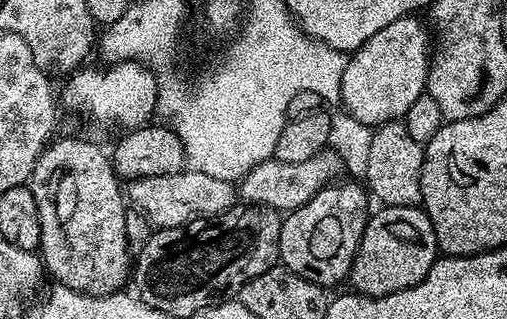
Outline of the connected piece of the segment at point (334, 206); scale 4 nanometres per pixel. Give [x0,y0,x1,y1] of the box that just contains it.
[279,180,371,287]

